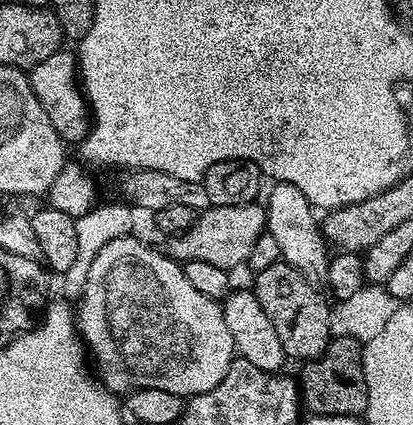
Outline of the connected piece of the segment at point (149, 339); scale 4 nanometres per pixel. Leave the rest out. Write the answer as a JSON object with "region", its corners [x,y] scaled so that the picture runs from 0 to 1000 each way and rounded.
{"region":[[[315,551],[293,553],[286,562],[259,567],[259,576],[249,576],[249,586],[240,586],[240,595],[230,595],[230,614],[220,614],[220,633],[211,633],[211,661],[191,696],[196,715],[184,715],[182,722],[186,776],[213,833],[220,838],[232,889],[252,901],[254,918],[274,922],[286,934],[300,934],[315,920],[329,920],[337,911],[383,911],[404,925],[441,934],[501,925],[501,915],[521,915],[521,906],[530,906],[530,896],[540,896],[540,887],[550,887],[554,866],[569,852],[569,819],[559,793],[559,774],[550,774],[538,715],[523,704],[506,704],[492,689],[482,689],[482,680],[472,680],[472,671],[462,671],[462,661],[448,649],[446,626],[431,612],[400,595],[387,600],[380,591],[385,588],[322,562]]]}

